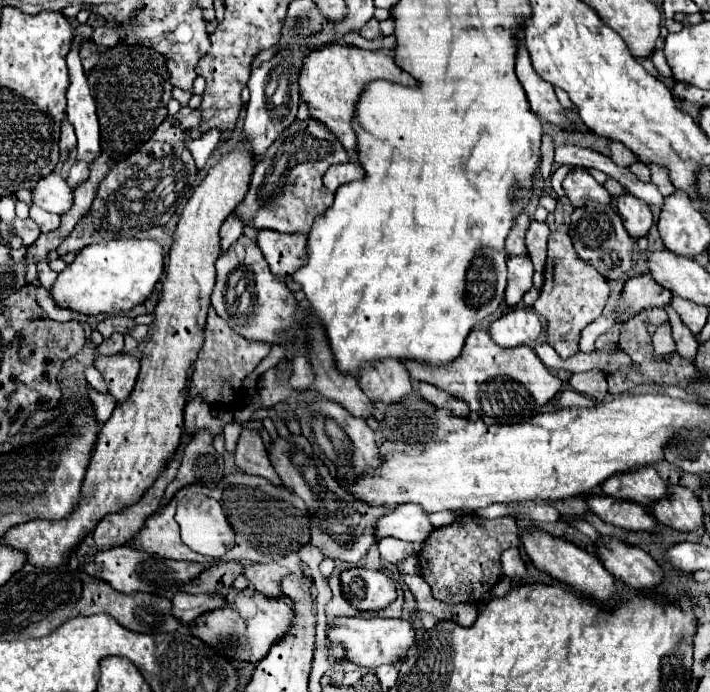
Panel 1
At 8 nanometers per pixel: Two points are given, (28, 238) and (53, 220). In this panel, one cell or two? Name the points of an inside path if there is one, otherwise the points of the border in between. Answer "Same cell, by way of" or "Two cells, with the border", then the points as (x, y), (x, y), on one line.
Two cells, with the border (29, 218), (35, 221), (35, 223), (37, 223), (42, 234)

